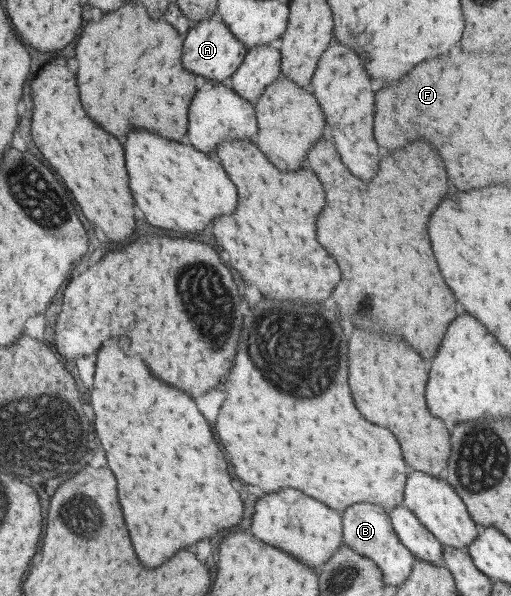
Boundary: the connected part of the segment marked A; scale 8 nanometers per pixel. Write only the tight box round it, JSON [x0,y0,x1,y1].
[183,18,246,82]

